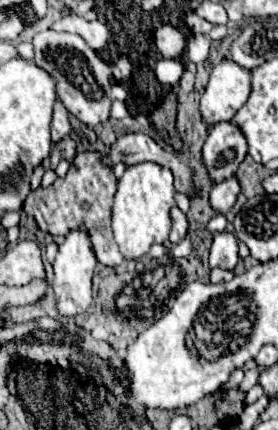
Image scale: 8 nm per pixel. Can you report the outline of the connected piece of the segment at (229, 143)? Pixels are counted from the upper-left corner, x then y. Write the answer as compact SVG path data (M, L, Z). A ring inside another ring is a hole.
M215 124L203 144L203 164L213 184L231 178L247 154L247 140L231 124Z

